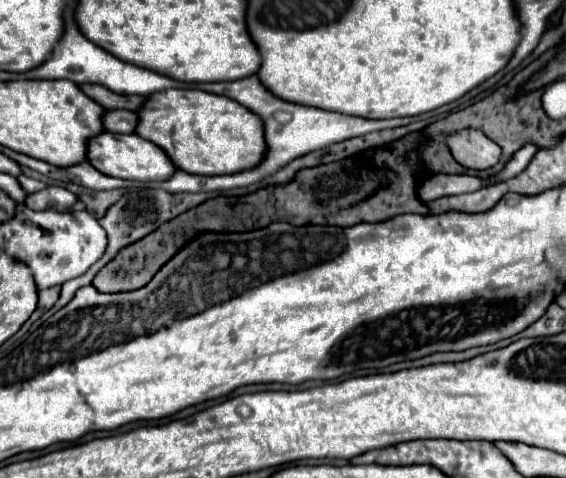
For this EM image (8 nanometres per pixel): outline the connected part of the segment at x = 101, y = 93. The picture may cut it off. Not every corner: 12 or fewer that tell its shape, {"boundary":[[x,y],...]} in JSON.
{"boundary":[[100,85],[80,89],[104,109],[138,111],[146,97],[116,95]]}

